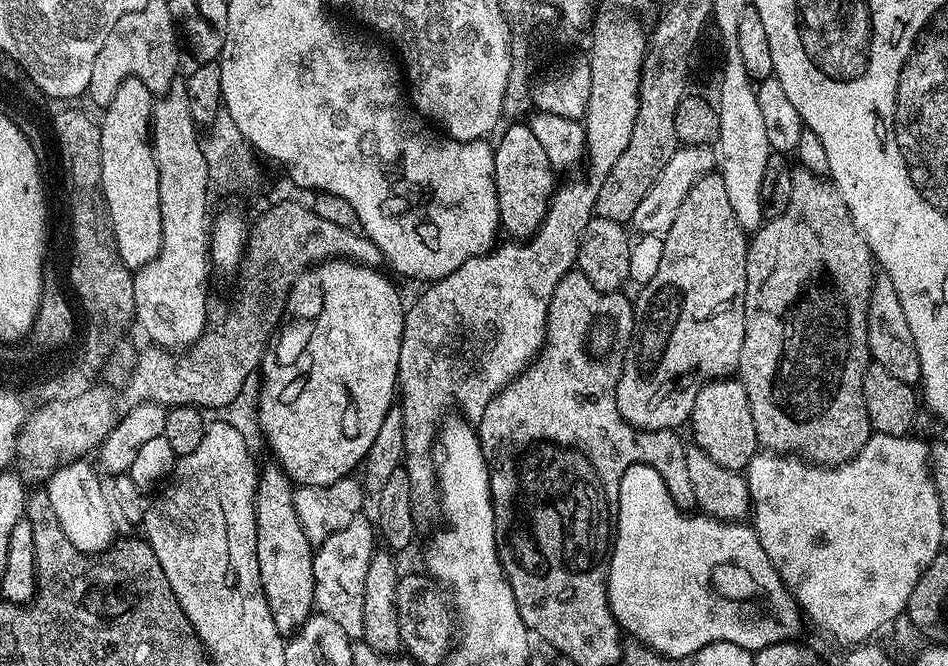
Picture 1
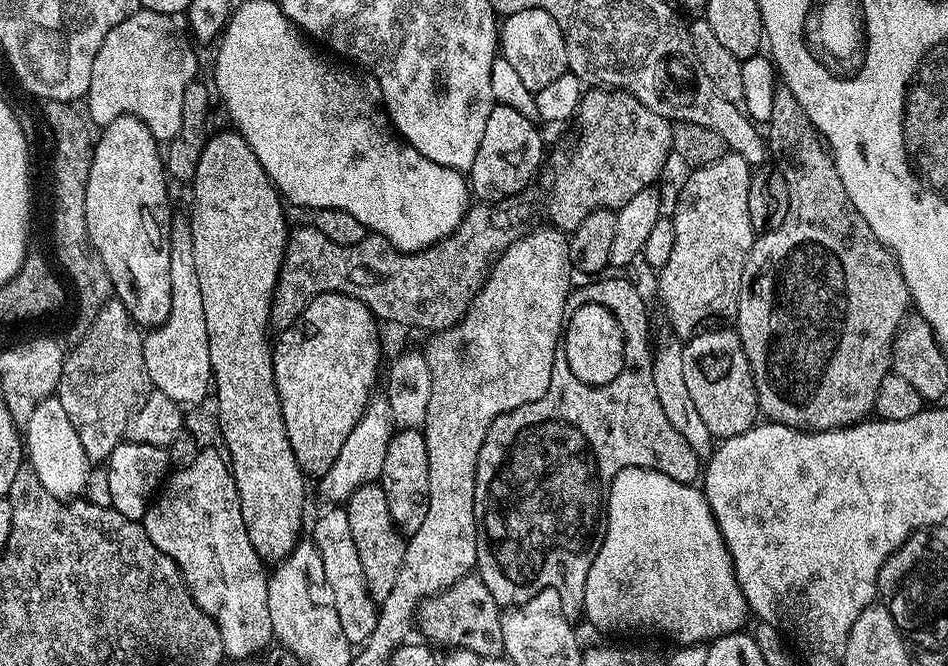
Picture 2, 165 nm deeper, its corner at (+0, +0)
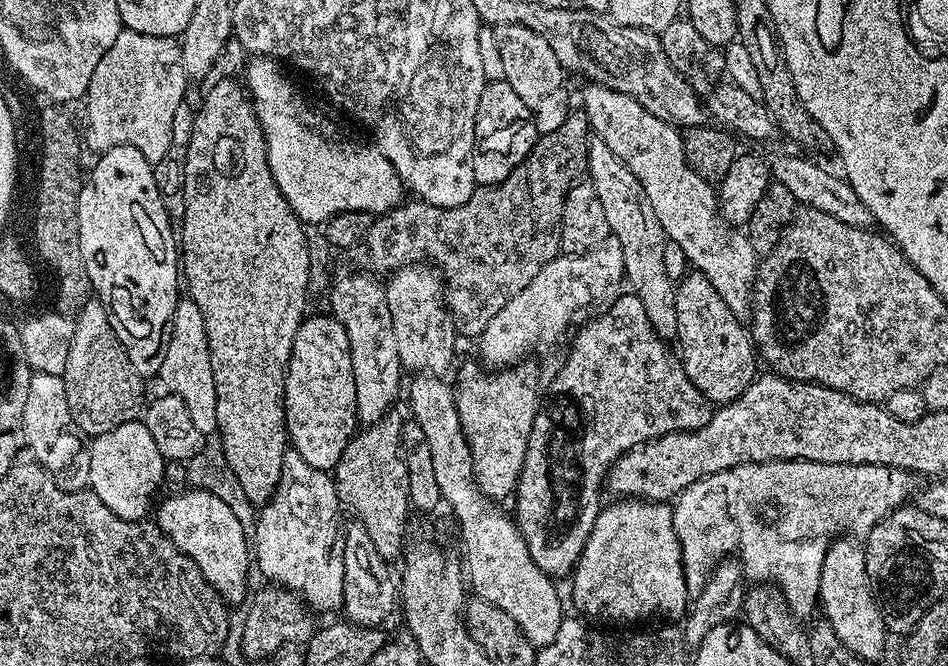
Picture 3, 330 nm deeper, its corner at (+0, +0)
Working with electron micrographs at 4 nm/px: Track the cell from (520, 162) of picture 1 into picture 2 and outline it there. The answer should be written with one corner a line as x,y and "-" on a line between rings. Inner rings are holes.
505,104
493,105
486,120
485,133
478,152
468,171
471,193
483,203
495,203
506,197
523,193
535,176
541,162
544,146
537,123

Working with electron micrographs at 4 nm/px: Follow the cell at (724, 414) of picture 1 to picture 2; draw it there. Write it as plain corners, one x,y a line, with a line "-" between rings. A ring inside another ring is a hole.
712,326
701,330
684,344
682,350
682,375
686,378
686,386
690,390
690,399
698,409
702,422
706,422
706,430
710,430
713,438
721,441
750,430
758,420
756,403
756,387
750,370
750,362
746,358
744,348
740,345
740,334
728,326

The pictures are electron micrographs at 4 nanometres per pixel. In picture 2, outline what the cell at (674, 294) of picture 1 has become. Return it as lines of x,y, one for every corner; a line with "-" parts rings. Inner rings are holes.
728,150
717,161
693,167
676,196
676,209
670,212
670,219
674,224
674,248
670,253
670,260
664,268
659,269
658,276
660,304
664,307
664,316
668,319
669,326
677,332
673,332
677,337
691,337
713,322
728,322
736,315
742,274
754,239
748,201
753,171
753,165
748,164
742,154

